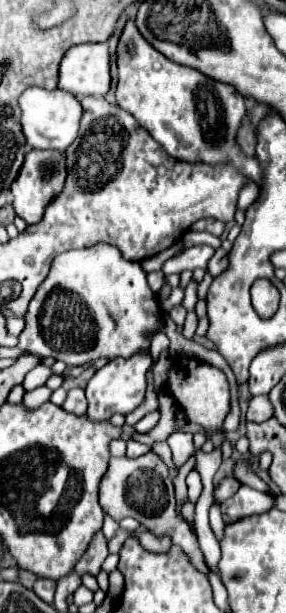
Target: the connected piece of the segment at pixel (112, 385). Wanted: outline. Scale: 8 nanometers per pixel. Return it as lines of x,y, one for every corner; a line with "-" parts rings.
138,353
136,357
122,359
116,357
108,361
102,369
94,373
94,377
86,385
86,399
88,399
88,417
90,421
108,421
114,413
130,413
134,411
142,401
146,393
146,371
152,363
152,357
148,353

